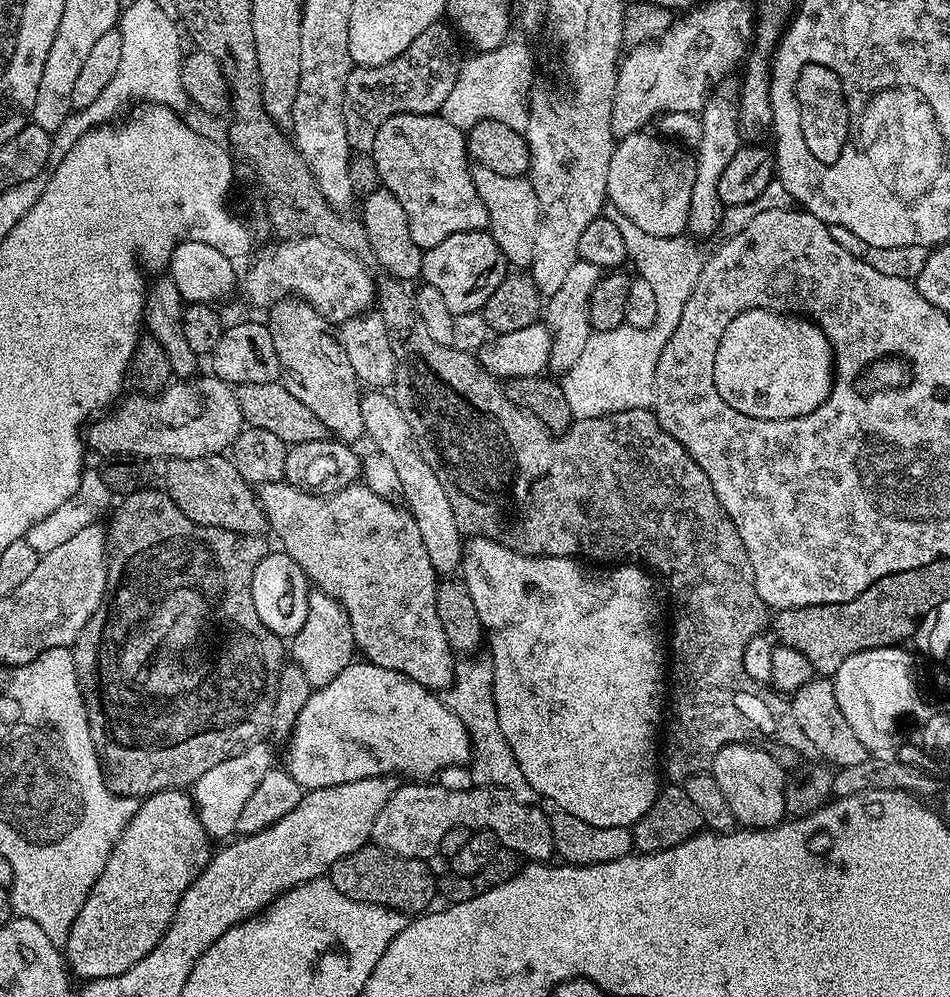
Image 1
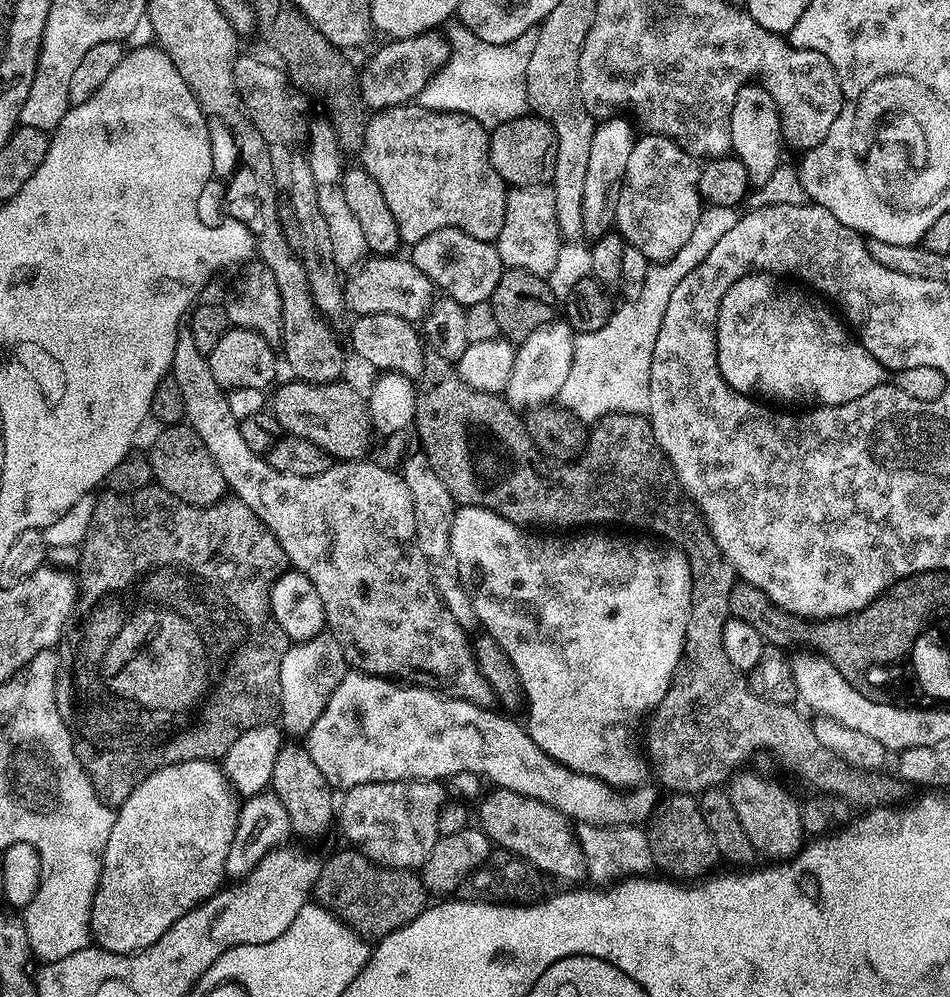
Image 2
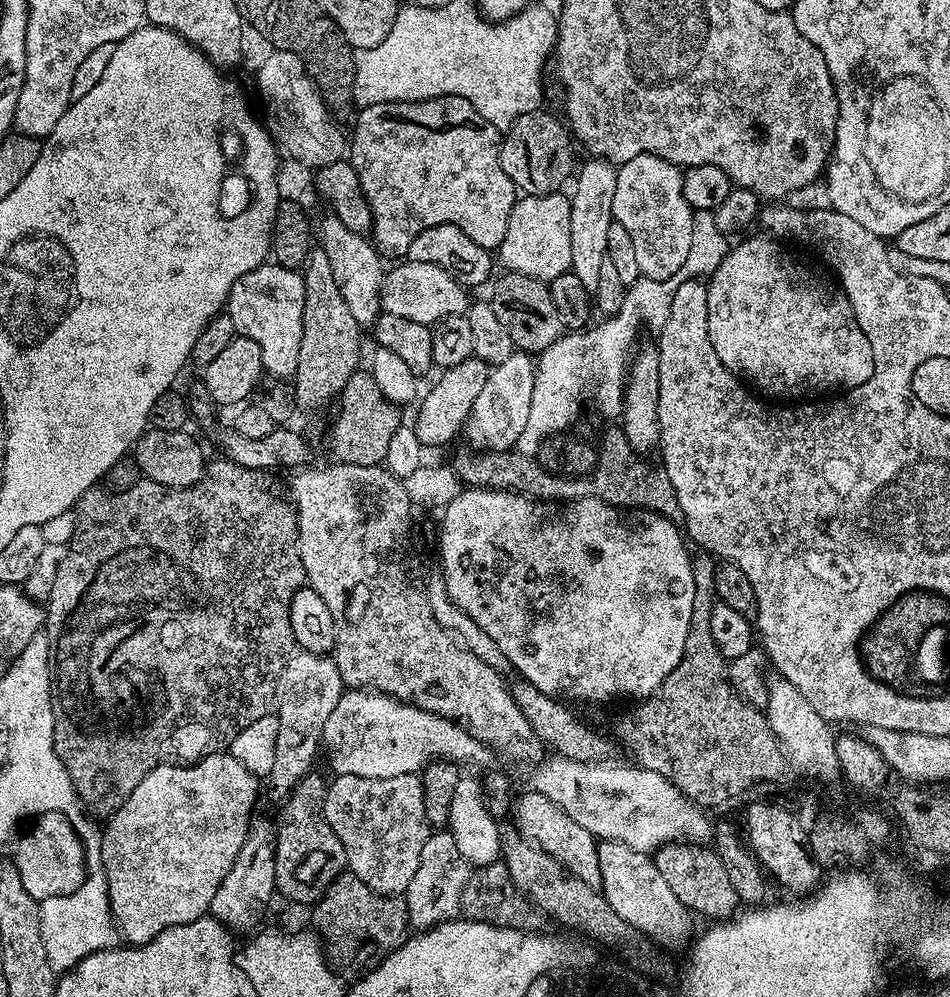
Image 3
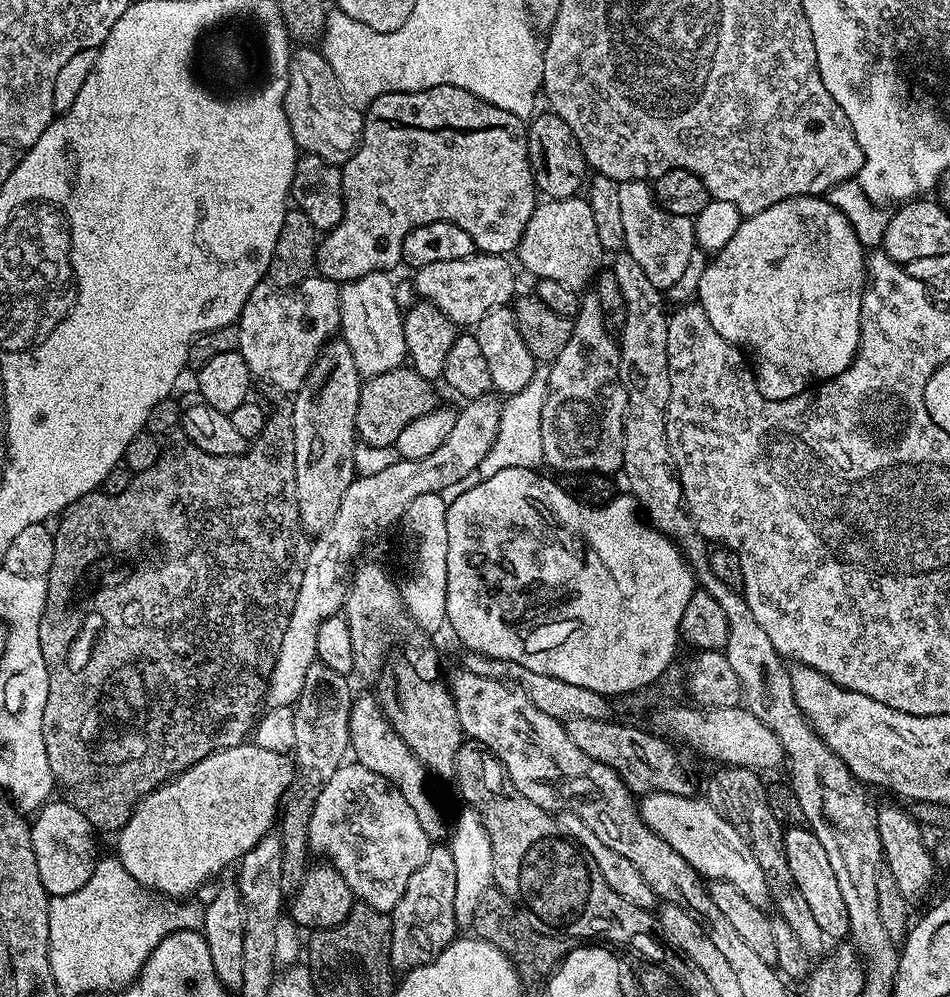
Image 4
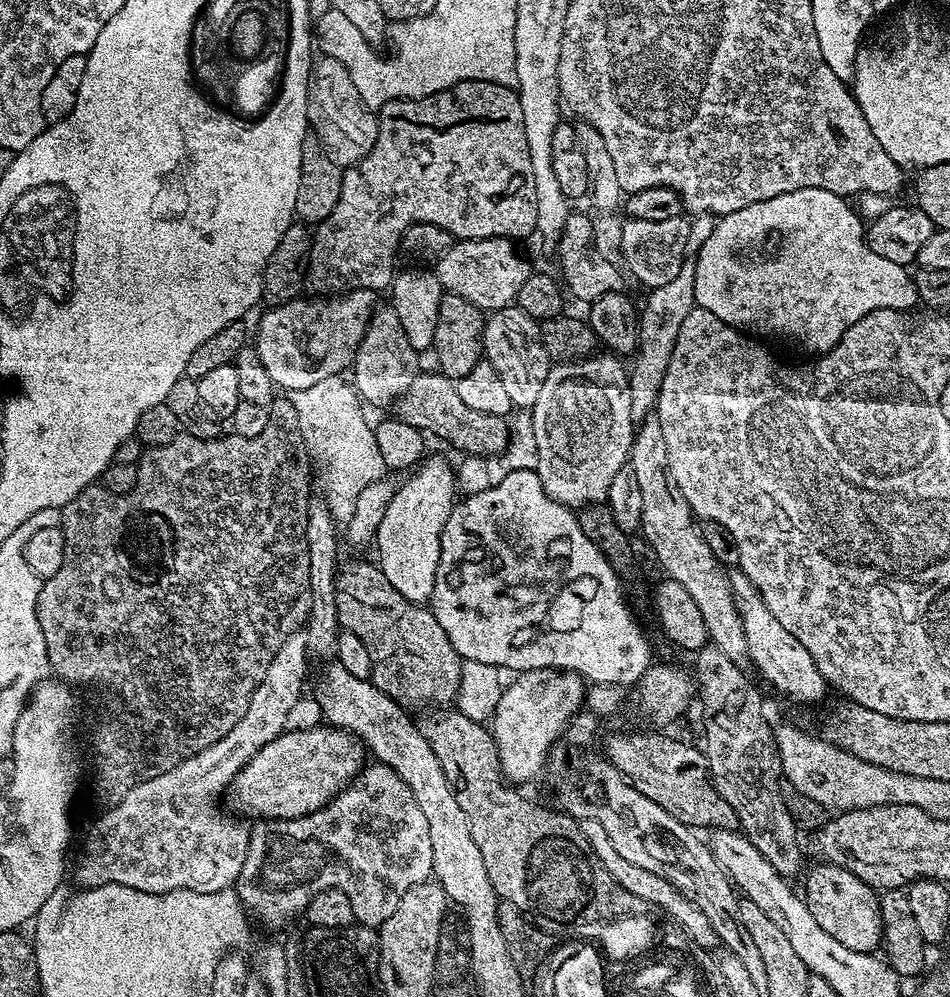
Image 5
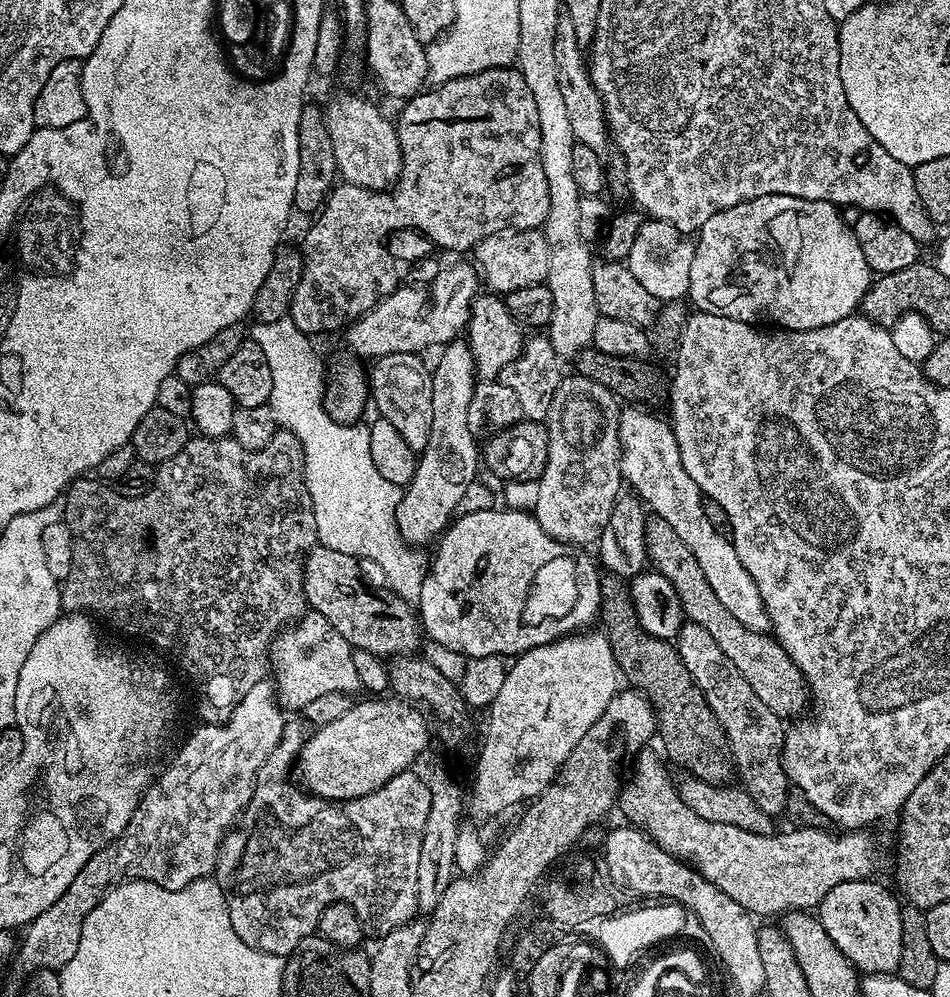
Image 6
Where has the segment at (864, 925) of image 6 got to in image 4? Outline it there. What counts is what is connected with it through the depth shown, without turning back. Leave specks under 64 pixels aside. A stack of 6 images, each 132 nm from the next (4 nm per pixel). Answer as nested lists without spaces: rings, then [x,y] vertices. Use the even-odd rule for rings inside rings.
[[[792,826],[787,829],[784,833],[785,840],[785,852],[786,858],[789,860],[790,872],[793,875],[793,881],[797,884],[798,889],[802,890],[802,895],[804,897],[804,903],[810,906],[811,913],[814,914],[814,919],[821,926],[825,937],[831,938],[831,936],[842,936],[838,938],[844,938],[849,935],[848,931],[848,915],[846,914],[846,902],[842,902],[842,893],[838,890],[838,878],[834,874],[834,869],[830,867],[830,857],[826,854],[826,849],[823,848],[822,842],[818,842],[818,838],[813,834],[812,829],[807,826]]]

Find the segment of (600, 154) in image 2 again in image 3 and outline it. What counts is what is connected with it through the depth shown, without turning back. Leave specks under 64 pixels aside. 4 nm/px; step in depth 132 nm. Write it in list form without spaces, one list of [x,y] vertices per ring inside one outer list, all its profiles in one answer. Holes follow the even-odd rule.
[[[599,158],[585,159],[585,164],[579,165],[574,176],[576,189],[570,192],[572,205],[570,206],[570,262],[571,271],[578,274],[582,286],[586,290],[595,294],[598,290],[598,274],[602,271],[602,262],[608,258],[606,250],[606,238],[610,236],[610,226],[614,223],[612,218],[612,207],[614,206],[614,186],[616,185],[617,165],[609,164],[607,160]]]

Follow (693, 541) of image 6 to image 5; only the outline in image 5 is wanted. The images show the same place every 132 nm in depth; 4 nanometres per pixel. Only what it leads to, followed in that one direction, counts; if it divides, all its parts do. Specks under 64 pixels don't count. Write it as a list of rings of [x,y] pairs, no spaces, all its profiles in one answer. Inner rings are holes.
[[[736,570],[728,577],[734,602],[738,606],[738,614],[742,618],[742,630],[746,630],[746,642],[748,643],[748,660],[756,663],[756,668],[780,691],[785,692],[794,700],[802,700],[808,704],[814,700],[820,700],[824,696],[824,691],[829,691],[828,681],[822,678],[814,658],[810,658],[810,650],[770,614],[762,594],[746,578],[743,572]]]

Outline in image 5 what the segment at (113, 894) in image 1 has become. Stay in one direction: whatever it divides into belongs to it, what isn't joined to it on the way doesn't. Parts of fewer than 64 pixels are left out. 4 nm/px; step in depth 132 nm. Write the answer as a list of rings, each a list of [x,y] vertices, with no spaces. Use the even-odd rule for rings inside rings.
[[[321,726],[301,732],[283,731],[278,738],[274,738],[262,750],[258,750],[258,754],[232,780],[231,811],[244,818],[256,816],[252,818],[260,820],[289,820],[314,814],[326,807],[359,774],[366,764],[364,756],[366,757],[364,746],[351,733],[343,732],[341,728]]]

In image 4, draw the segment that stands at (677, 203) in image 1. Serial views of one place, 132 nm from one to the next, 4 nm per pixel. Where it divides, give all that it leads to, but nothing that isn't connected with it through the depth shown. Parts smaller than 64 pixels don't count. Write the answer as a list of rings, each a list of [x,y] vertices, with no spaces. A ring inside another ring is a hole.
[[[626,180],[620,184],[618,202],[622,202],[622,226],[626,233],[624,248],[642,266],[654,286],[667,290],[682,278],[690,258],[697,251],[695,226],[687,216],[670,214],[656,203],[656,193],[648,180]]]

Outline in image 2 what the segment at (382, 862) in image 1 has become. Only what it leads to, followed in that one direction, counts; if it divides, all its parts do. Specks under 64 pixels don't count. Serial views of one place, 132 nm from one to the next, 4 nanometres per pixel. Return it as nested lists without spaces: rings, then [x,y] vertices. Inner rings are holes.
[[[347,851],[336,852],[329,860],[325,859],[321,863],[314,889],[314,900],[323,908],[329,908],[354,931],[363,934],[369,941],[379,942],[382,937],[398,930],[403,924],[414,922],[414,918],[418,918],[418,914],[422,914],[425,908],[429,907],[430,893],[424,887],[424,877],[419,871],[411,868],[385,868],[383,864],[375,864],[361,852]]]

